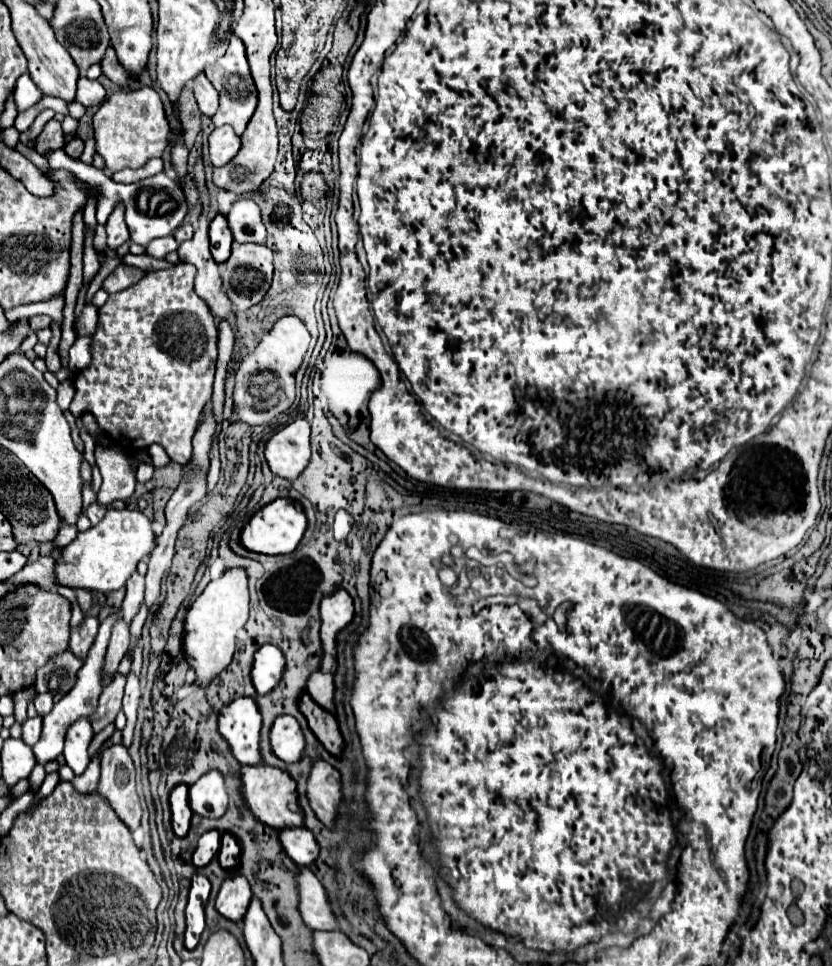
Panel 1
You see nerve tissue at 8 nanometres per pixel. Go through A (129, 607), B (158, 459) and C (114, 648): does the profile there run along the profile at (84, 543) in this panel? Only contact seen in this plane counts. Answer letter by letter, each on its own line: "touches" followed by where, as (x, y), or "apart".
A: touches (129, 577)
B: apart
C: apart

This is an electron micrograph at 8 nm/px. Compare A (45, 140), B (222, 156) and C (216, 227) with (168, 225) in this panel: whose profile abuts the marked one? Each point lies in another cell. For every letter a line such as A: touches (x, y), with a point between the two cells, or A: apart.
A: touches (53, 150)
B: apart
C: apart

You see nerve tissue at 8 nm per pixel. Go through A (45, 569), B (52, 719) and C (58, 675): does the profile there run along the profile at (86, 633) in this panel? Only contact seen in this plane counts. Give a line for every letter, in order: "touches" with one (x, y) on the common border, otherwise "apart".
A: touches (78, 624)
B: touches (92, 642)
C: touches (75, 655)

